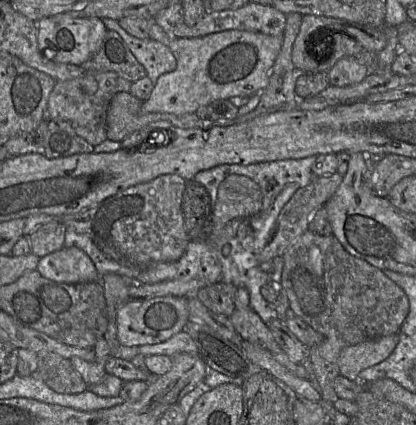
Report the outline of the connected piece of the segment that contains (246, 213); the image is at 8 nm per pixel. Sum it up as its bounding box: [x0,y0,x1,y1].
[141,155,316,324]

